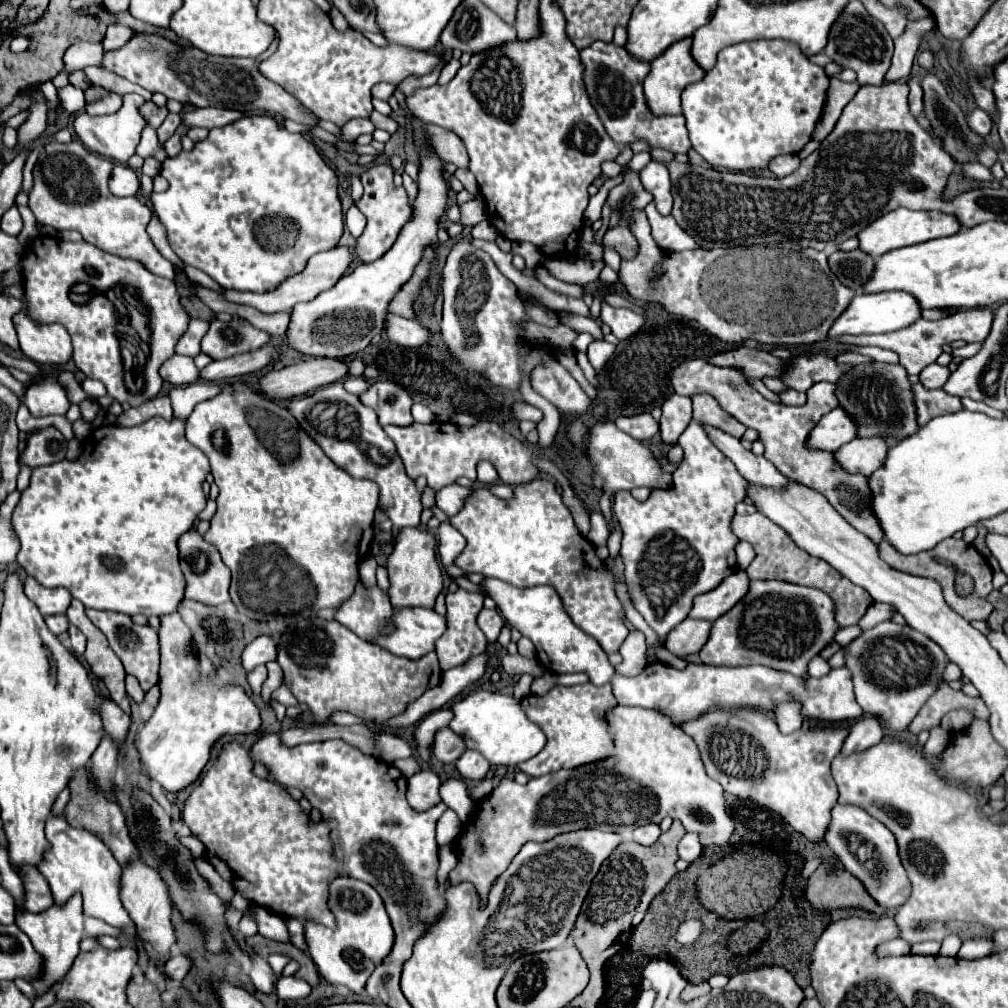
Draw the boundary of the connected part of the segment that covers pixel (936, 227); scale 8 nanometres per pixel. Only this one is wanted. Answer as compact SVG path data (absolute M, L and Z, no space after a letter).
M895 209L891 213L885 213L883 217L875 219L865 229L861 229L857 239L859 239L859 249L863 249L863 253L867 253L871 257L879 257L879 255L883 255L891 249L899 249L899 247L907 247L907 245L915 245L915 243L923 243L923 241L947 237L947 235L955 235L959 229L961 229L961 225L957 223L957 219L953 215L945 215L945 213L939 213L939 211Z

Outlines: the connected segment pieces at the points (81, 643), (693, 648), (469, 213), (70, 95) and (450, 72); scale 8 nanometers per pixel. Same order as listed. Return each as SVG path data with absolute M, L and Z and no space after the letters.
M73 625L69 627L69 639L71 639L71 647L75 653L83 653L85 651L85 635L79 633L79 629L75 629Z
M685 619L679 627L675 627L667 635L665 649L681 659L695 655L695 653L699 653L701 645L705 645L705 641L709 639L709 629L711 629L711 623L707 623L707 621Z
M477 193L475 199L471 199L471 201L467 201L467 203L461 203L461 205L459 205L459 211L463 213L461 219L459 219L459 223L461 223L461 225L467 225L467 227L473 227L475 223L479 223L479 221L483 221L483 219L487 217L485 201L483 201L481 193Z
M69 85L69 87L63 87L63 89L57 89L57 95L61 99L61 107L67 111L67 113L73 113L73 111L83 111L85 107L85 99L83 99L83 91Z
M452 58L448 61L448 63L443 67L443 71L441 71L441 75L439 75L439 85L443 85L443 83L447 83L451 77L454 77L457 71L461 68L461 63L459 60Z

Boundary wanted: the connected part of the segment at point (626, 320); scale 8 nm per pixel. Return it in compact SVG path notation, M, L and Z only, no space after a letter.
M603 301L601 305L601 321L611 327L611 333L617 339L627 339L631 333L637 333L643 325L643 315L633 313L631 309L625 307L611 307L609 303Z

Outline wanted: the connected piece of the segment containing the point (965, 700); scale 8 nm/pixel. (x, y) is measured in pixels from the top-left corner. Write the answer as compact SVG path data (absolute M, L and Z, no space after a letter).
M943 683L939 687L939 691L923 705L919 715L913 719L913 723L909 725L909 733L919 735L921 731L929 731L929 729L937 727L941 717L953 709L967 709L977 719L985 719L985 721L989 717L987 705L981 701L981 697L977 697L977 699L967 697L963 691L953 691L947 683Z

